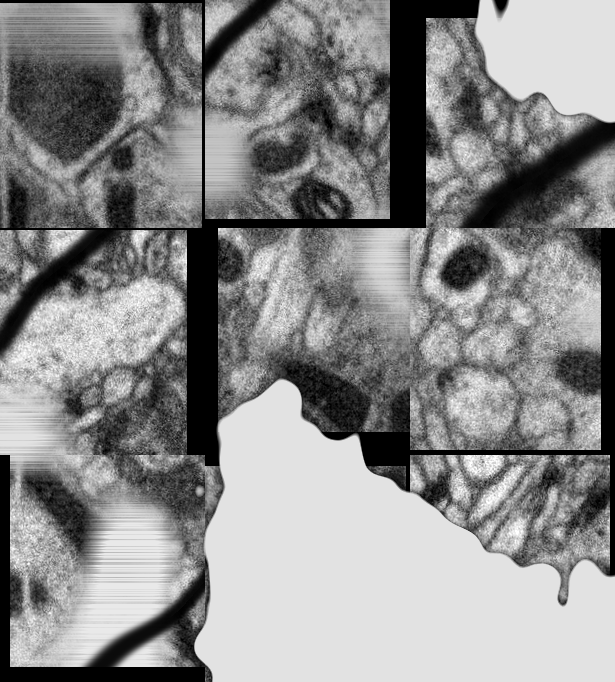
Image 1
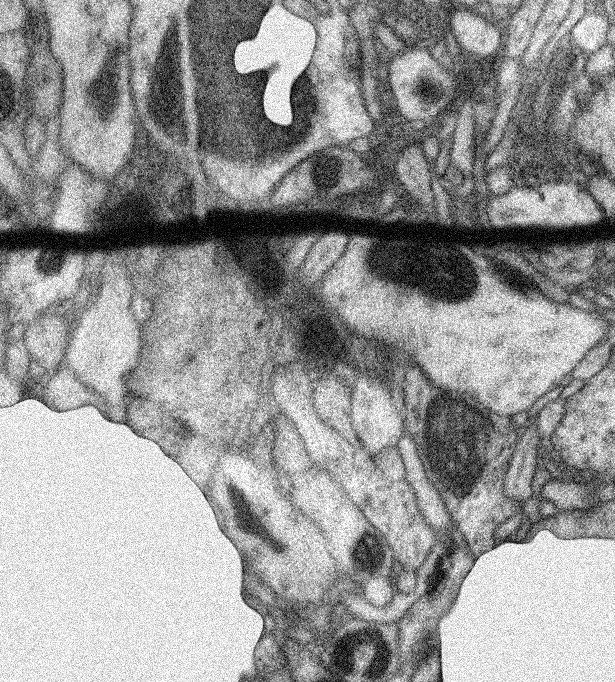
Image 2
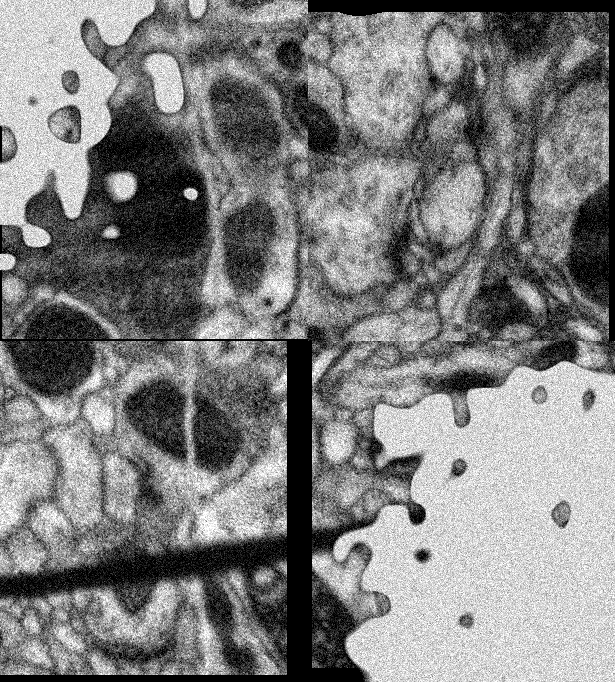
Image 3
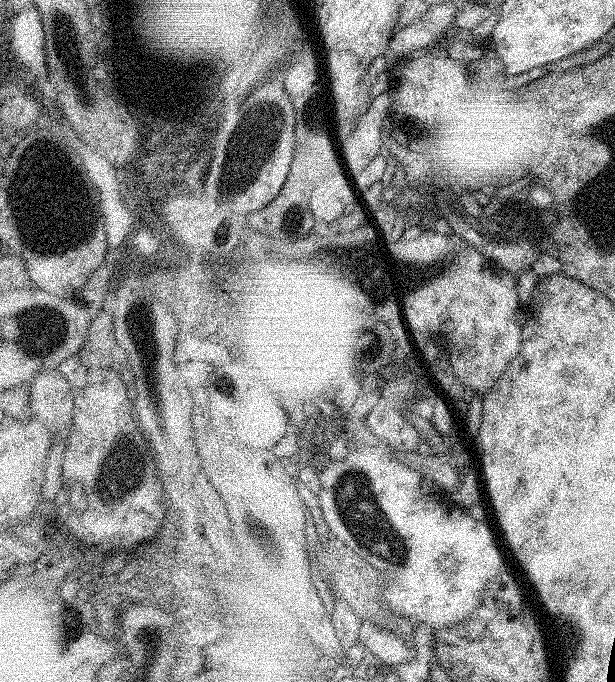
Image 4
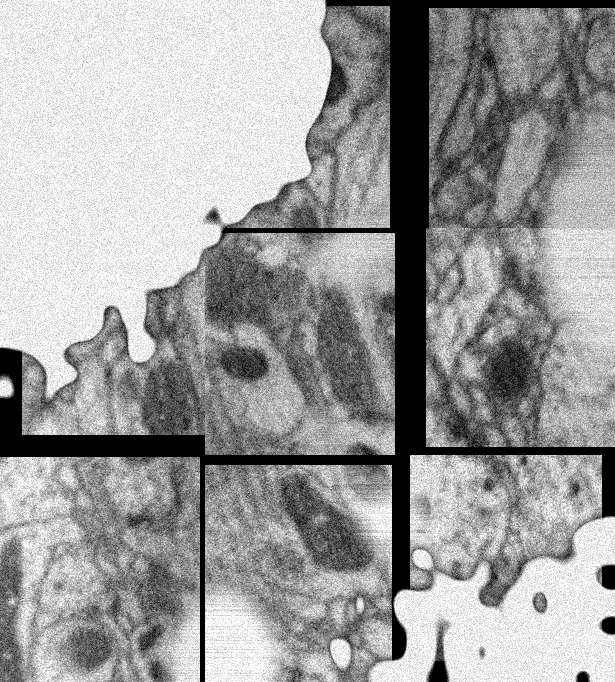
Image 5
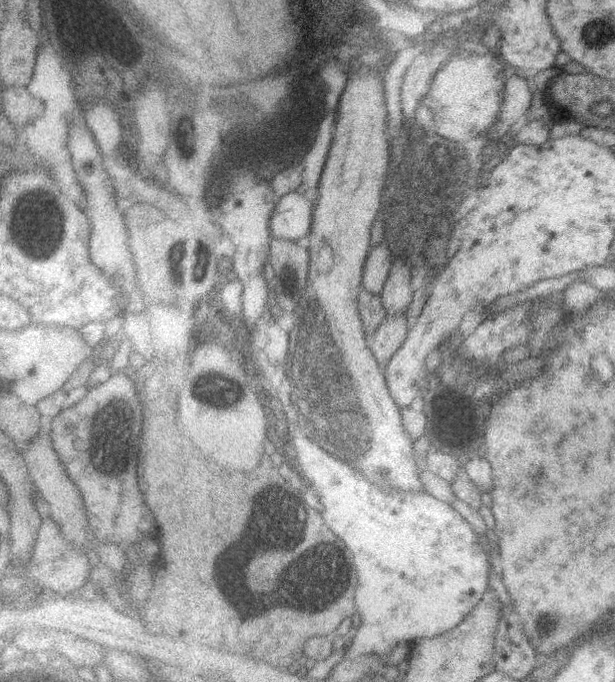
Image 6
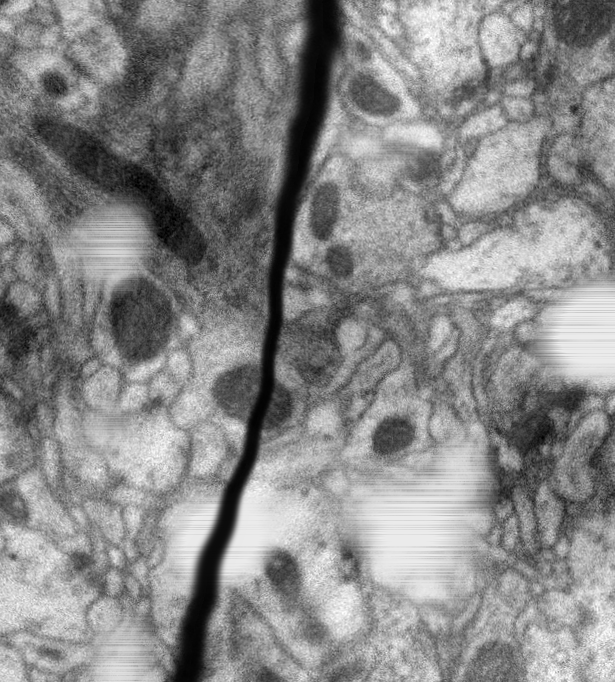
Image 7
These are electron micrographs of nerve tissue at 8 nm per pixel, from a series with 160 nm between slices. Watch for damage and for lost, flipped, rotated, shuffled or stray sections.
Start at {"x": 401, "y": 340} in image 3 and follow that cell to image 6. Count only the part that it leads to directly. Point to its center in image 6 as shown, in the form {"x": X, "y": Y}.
{"x": 293, "y": 218}

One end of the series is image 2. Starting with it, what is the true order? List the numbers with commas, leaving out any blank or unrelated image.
2, 1, 7, 3, 4, 5, 6

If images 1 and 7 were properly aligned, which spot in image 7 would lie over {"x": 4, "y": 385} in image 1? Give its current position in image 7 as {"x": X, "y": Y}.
{"x": 489, "y": 429}

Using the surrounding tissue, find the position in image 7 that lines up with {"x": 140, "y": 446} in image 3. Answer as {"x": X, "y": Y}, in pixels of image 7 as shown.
{"x": 227, "y": 415}

